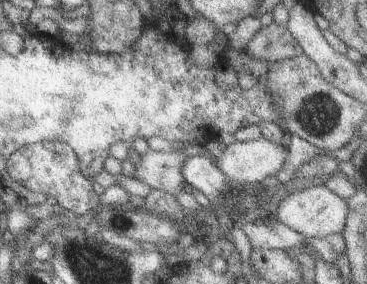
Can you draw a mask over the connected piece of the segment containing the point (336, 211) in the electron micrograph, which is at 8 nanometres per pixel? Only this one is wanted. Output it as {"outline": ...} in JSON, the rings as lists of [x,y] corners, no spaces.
{"outline":[[[315,183],[309,188],[287,193],[278,207],[276,219],[291,230],[309,238],[323,238],[335,233],[342,233],[346,223],[348,204],[344,198],[331,192],[324,184]]]}

